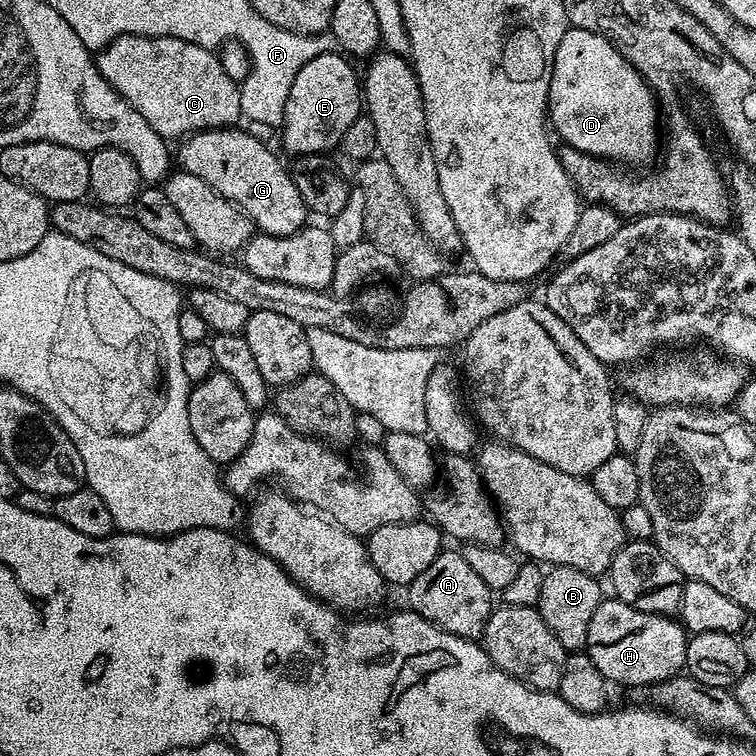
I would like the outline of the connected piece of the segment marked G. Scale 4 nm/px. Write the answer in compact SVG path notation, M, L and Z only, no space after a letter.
M240 126L211 128L205 132L193 132L192 135L183 137L179 144L179 167L185 172L194 174L194 178L202 178L202 182L206 182L206 186L210 186L218 194L222 194L222 198L226 198L231 204L237 204L263 235L293 236L294 233L299 232L309 223L308 207L302 198L302 194L298 194L298 186L294 186L291 171L258 137L243 132Z

